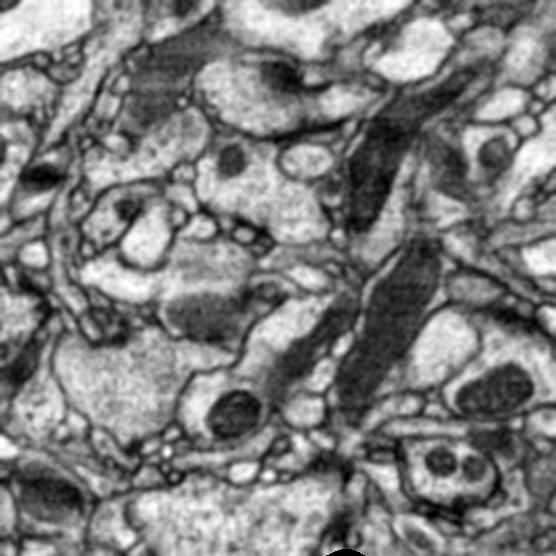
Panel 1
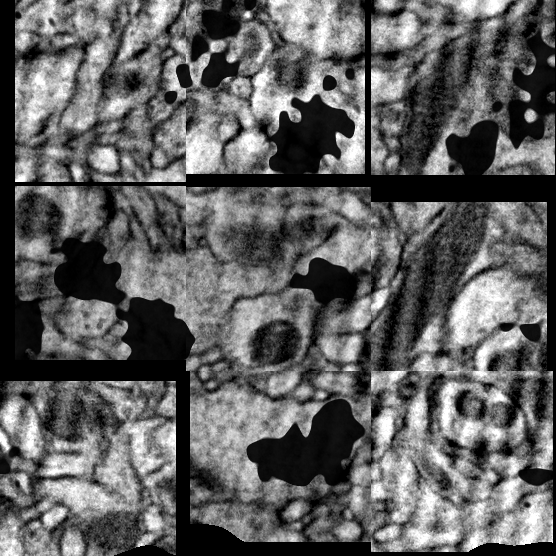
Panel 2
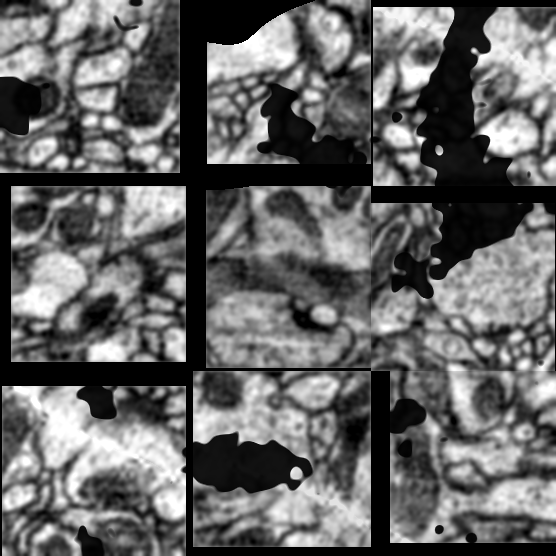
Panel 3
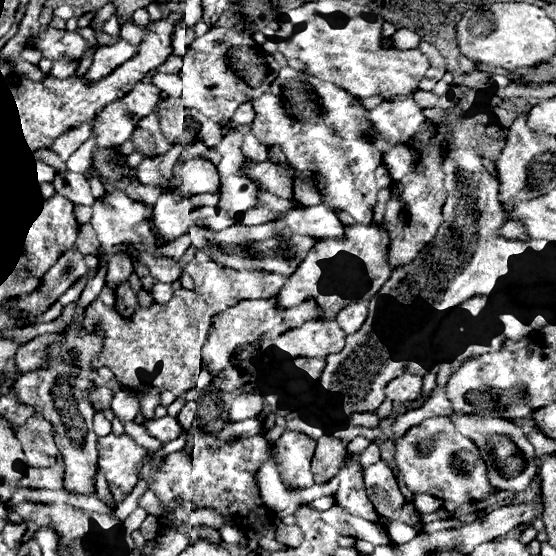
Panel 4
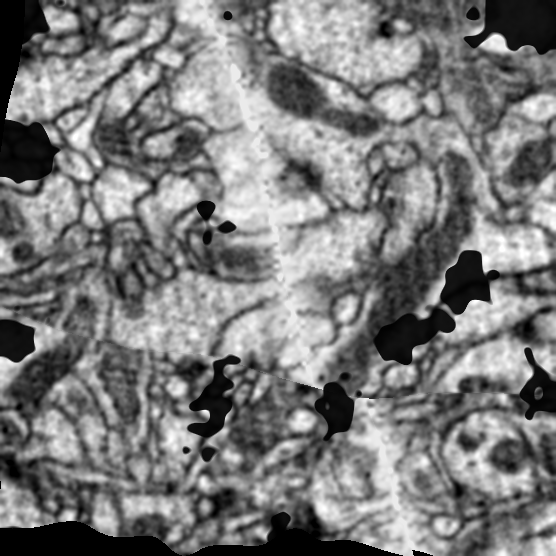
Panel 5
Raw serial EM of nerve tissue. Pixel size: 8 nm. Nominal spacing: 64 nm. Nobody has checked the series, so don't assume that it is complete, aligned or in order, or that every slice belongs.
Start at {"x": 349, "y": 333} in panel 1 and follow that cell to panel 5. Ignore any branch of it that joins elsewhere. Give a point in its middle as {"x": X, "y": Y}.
{"x": 346, "y": 308}

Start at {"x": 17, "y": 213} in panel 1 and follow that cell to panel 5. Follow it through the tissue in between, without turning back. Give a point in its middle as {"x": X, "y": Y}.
{"x": 124, "y": 95}

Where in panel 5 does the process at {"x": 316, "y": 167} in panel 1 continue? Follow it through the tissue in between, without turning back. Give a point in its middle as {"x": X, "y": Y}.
{"x": 397, "y": 103}

